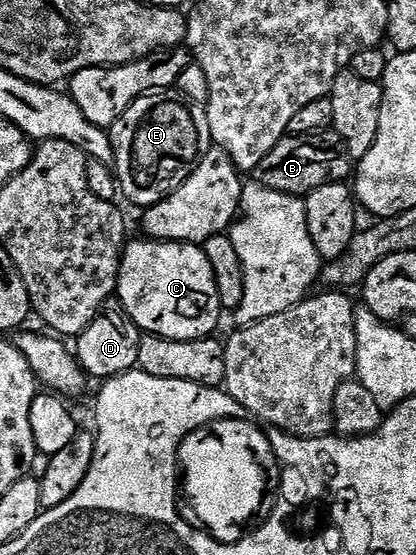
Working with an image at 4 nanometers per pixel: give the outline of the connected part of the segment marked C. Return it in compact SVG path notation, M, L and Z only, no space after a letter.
M161 240L141 241L131 241L122 251L116 291L117 301L122 301L119 302L121 309L126 311L139 330L155 334L158 338L196 340L211 337L218 326L218 314L221 315L223 309L216 292L216 276L212 276L212 264L208 264L208 256L201 245Z

